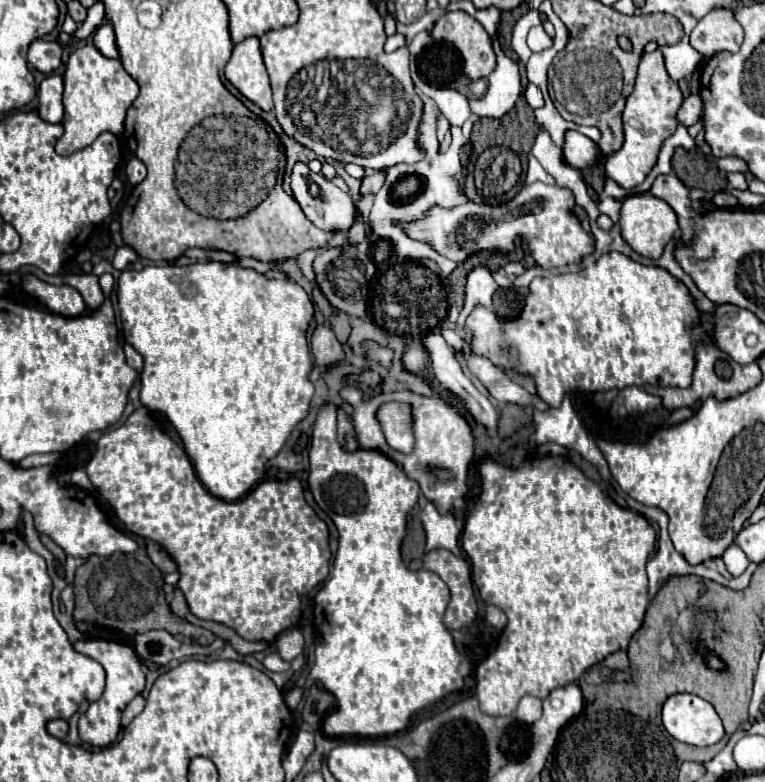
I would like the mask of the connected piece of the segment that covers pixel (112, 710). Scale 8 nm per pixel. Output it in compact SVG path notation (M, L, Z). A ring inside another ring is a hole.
M98 639L98 641L76 641L74 649L78 653L88 655L94 661L98 661L106 671L106 691L104 691L104 695L98 701L90 703L88 711L80 717L80 723L78 723L78 731L80 731L82 741L86 741L94 747L106 747L112 741L116 741L116 735L120 731L120 719L122 719L122 713L124 713L126 705L136 695L140 695L144 691L144 673L142 673L142 667L140 667L140 661L138 661L136 653L128 645Z

